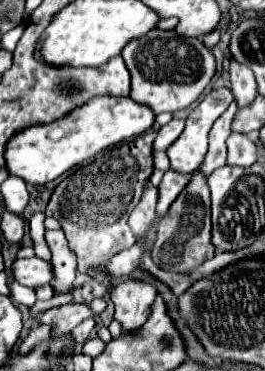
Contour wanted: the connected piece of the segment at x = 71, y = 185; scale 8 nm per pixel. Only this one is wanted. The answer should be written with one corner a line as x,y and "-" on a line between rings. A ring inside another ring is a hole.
147,130
135,140
109,148
101,152
97,160
75,168
55,188
45,208
47,216
53,216
61,222
61,228
69,240
69,248
77,254
79,272
91,276
103,286
111,286
113,278
105,272
99,272
97,266
103,266
115,254
131,248
137,242
127,218
141,198
145,180
153,172
153,140
155,130

